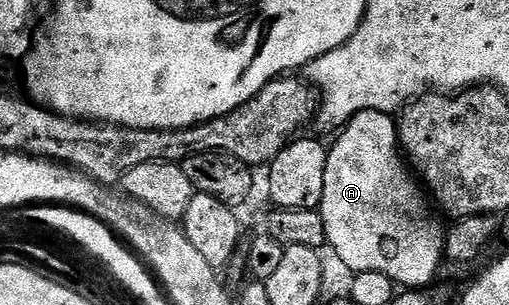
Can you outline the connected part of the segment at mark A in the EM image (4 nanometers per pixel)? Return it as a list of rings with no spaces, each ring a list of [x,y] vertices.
[[[363,111],[344,126],[342,133],[345,134],[338,139],[337,146],[334,149],[330,148],[325,158],[325,174],[319,204],[328,248],[331,247],[338,259],[347,268],[353,269],[354,274],[367,271],[382,273],[405,289],[432,286],[438,280],[437,268],[443,264],[446,234],[429,218],[429,209],[425,206],[426,194],[422,186],[411,176],[399,152],[394,118],[379,111]]]

